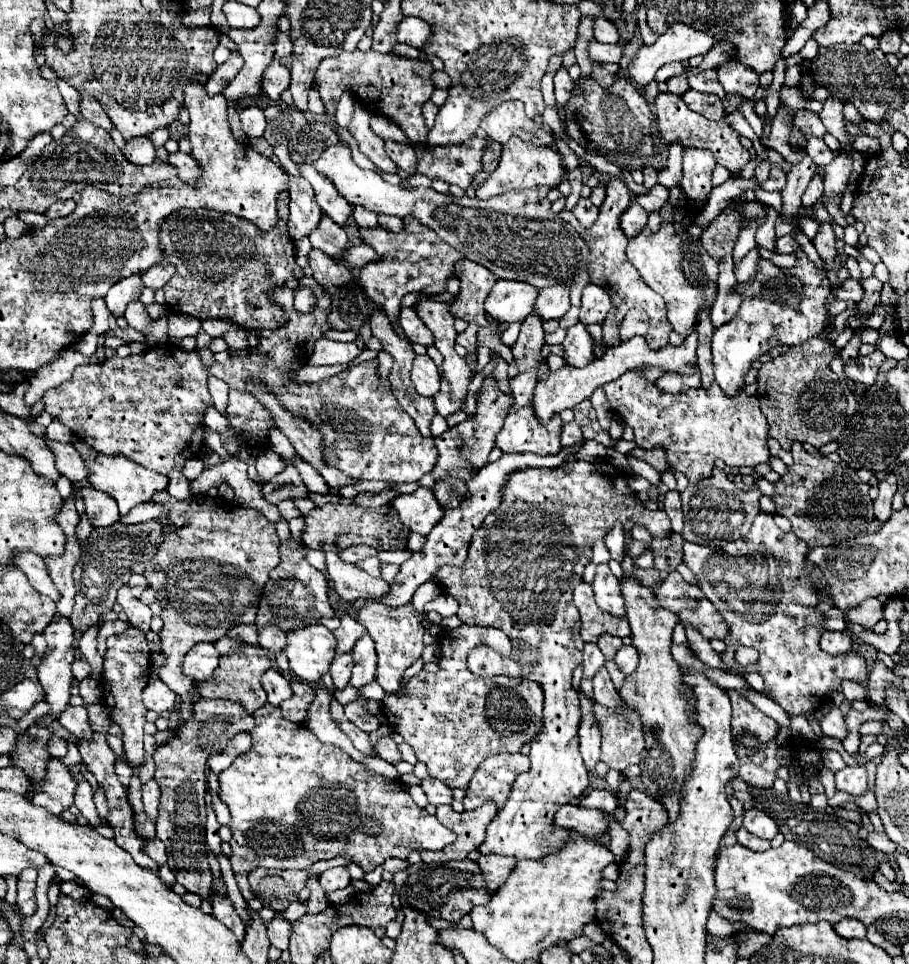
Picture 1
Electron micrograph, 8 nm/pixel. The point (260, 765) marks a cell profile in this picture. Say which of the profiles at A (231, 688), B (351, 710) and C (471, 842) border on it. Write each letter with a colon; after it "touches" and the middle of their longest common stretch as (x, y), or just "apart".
A: touches (260, 707)
B: apart
C: touches (446, 828)

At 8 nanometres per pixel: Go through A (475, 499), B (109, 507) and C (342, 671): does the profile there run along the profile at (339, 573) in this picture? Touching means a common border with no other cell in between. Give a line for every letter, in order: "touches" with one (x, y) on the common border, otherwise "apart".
A: touches (384, 595)
B: apart
C: apart

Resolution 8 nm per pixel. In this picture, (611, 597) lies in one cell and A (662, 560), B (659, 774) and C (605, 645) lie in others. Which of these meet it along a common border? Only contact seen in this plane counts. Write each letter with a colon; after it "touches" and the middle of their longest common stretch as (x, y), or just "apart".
A: apart
B: touches (622, 597)
C: apart

